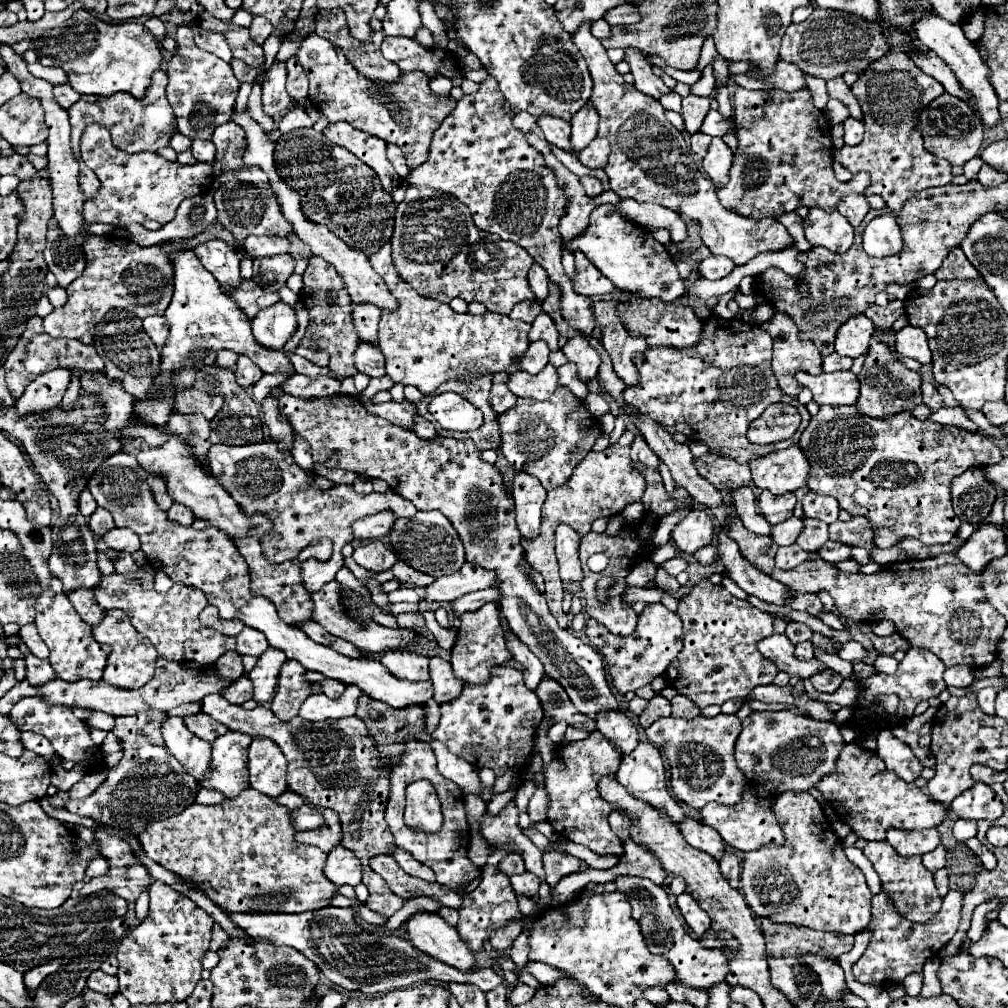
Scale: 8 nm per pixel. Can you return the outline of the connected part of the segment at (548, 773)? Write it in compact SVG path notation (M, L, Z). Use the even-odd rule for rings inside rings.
M592 732L586 740L558 746L554 760L544 770L544 784L550 794L548 822L552 824L554 832L566 840L588 846L600 856L624 854L624 844L618 840L608 824L608 814L612 812L612 806L604 802L596 790L596 782L600 776L616 774L620 758L622 754L618 752L618 748L614 748L600 732Z

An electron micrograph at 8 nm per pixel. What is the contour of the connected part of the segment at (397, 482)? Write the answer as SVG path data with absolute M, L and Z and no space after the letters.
M280 386L272 388L270 394L278 400L278 408L294 432L310 444L314 462L326 468L350 470L362 478L380 478L418 510L440 510L448 516L464 542L466 560L496 570L498 588L502 592L500 608L510 628L540 658L546 674L562 684L576 710L590 718L596 718L602 708L618 710L618 702L604 678L600 654L570 630L558 626L540 590L528 574L518 570L518 562L524 560L524 550L520 544L522 534L514 520L514 502L504 492L500 472L480 460L480 452L472 440L442 436L422 440L412 430L404 430L386 418L370 414L356 396L336 394L304 400L282 392Z

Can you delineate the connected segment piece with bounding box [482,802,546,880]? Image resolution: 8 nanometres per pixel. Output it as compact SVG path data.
M514 802L506 804L506 808L498 816L486 814L482 818L482 836L496 850L518 852L526 862L526 870L546 880L544 878L546 874L542 868L542 852L530 842L530 838L518 826L518 808Z

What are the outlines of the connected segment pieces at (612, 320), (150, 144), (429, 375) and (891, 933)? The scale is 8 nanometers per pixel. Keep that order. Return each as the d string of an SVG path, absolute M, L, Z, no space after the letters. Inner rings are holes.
M600 300L592 302L594 320L602 332L602 346L610 354L614 372L624 380L626 386L638 382L638 372L634 366L634 356L648 348L644 336L634 336L618 318L618 302Z
M162 70L154 72L152 84L150 84L150 88L146 90L146 96L144 96L142 100L138 100L138 98L134 98L134 96L126 94L126 92L116 92L114 96L82 96L82 98L68 110L68 114L70 114L70 124L72 124L72 146L74 146L74 156L80 160L80 174L78 174L80 192L82 192L86 198L94 196L94 192L98 192L100 184L98 184L98 178L94 176L94 172L92 172L90 168L86 168L86 164L82 164L82 158L80 158L80 136L82 136L84 128L90 126L90 124L94 124L94 122L96 122L96 124L102 124L104 128L110 130L114 146L116 146L118 150L124 150L124 152L130 152L130 154L134 154L134 152L156 152L158 148L170 146L172 134L176 132L176 124L174 124L172 108L170 108L170 104L168 104L168 100L166 100L166 80L168 80L166 72L162 72Z
M386 240L374 256L370 256L370 262L372 262L372 268L386 282L390 294L398 300L398 308L394 312L382 310L380 324L378 324L378 348L382 350L382 354L386 358L386 374L394 382L412 384L422 394L432 394L440 384L444 384L448 380L474 380L476 374L486 374L486 372L490 372L490 374L506 372L508 376L512 376L520 370L518 360L526 354L528 344L530 344L526 338L530 324L526 324L522 320L512 320L510 316L496 314L496 312L486 312L482 316L458 314L448 304L442 304L438 300L430 300L430 298L416 294L416 290L410 288L410 284L406 284L398 276L394 264L392 264L390 240Z
M950 890L946 898L942 898L940 912L930 918L926 924L914 924L906 920L894 904L890 904L890 896L886 892L872 896L872 920L868 924L870 944L862 958L852 966L852 974L858 982L870 986L886 986L886 984L900 984L906 976L914 972L922 972L922 966L928 958L936 956L938 950L954 936L960 922L960 908L962 908L962 894L958 890Z

